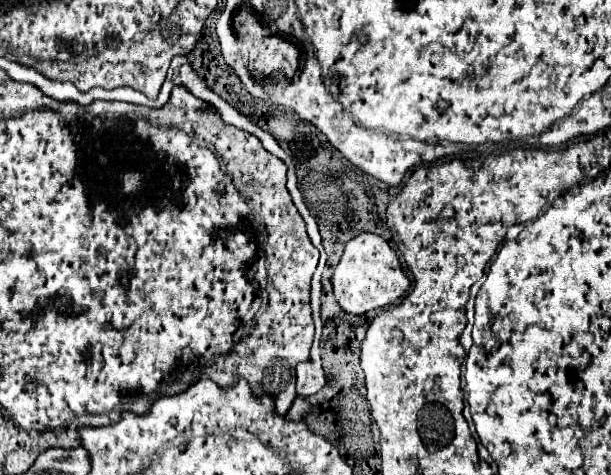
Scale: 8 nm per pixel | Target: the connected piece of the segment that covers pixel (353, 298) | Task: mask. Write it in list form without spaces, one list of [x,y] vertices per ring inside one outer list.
[[[360,233],[346,243],[344,255],[332,277],[332,285],[334,297],[346,313],[364,315],[368,311],[392,305],[396,299],[400,299],[410,287],[410,279],[402,271],[398,255],[382,237],[374,233]]]

